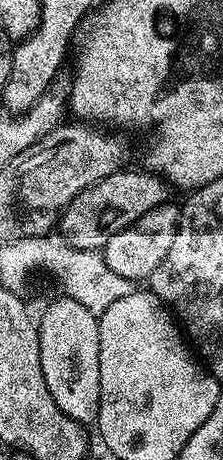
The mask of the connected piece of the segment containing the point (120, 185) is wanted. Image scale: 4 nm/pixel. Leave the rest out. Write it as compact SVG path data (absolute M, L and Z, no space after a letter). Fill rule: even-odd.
M122 168L116 170L111 176L91 184L61 213L59 219L59 233L69 245L77 250L101 250L111 236L123 232L139 216L151 212L151 208L166 205L170 201L171 187L159 174L150 172L148 169L128 170Z

